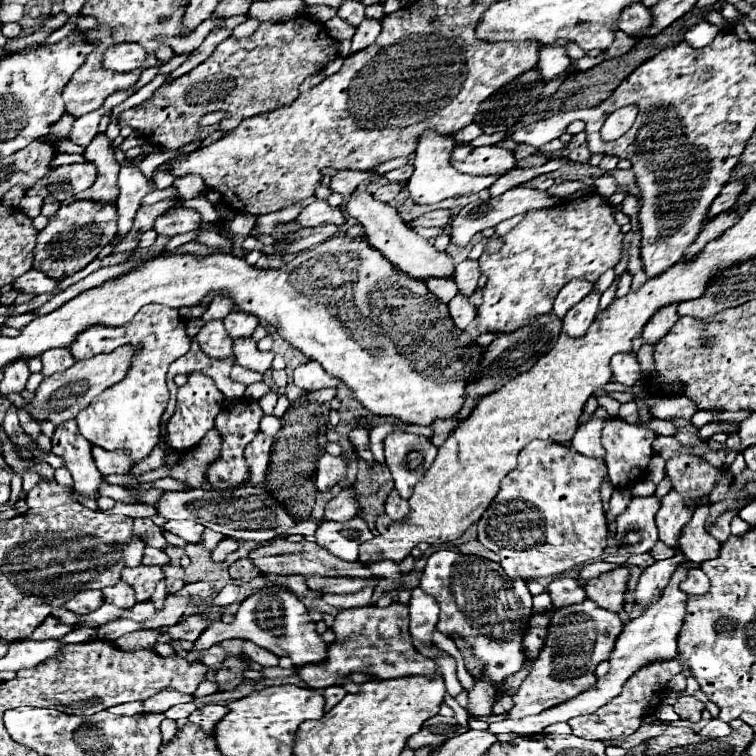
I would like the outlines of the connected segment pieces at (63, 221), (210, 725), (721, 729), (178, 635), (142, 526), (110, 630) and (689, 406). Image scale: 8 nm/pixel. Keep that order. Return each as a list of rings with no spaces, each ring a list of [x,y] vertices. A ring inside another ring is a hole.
[[[72,202],[68,206],[60,206],[60,210],[48,220],[48,226],[38,234],[34,268],[50,278],[62,280],[90,264],[116,232],[116,206],[94,206],[94,202]]]
[[[208,704],[204,708],[198,708],[194,710],[190,716],[188,716],[188,722],[192,724],[198,724],[202,728],[202,732],[206,732],[208,736],[214,734],[214,726],[226,716],[228,708],[226,706],[220,706],[220,704]]]
[[[712,718],[712,720],[708,720],[708,722],[698,730],[698,734],[710,736],[710,738],[720,738],[720,736],[730,734],[730,726],[728,726],[728,722],[722,722],[722,720],[718,720],[718,718]]]
[[[192,614],[186,620],[170,626],[168,634],[170,634],[172,640],[190,640],[190,642],[194,642],[204,628],[206,628],[204,616],[202,614]]]
[[[136,518],[134,520],[134,534],[138,538],[142,538],[148,546],[158,546],[158,548],[166,546],[166,538],[164,538],[162,530],[150,518]]]
[[[118,618],[96,628],[98,638],[108,641],[116,641],[118,638],[124,636],[124,634],[141,629],[146,629],[146,626],[127,618]]]
[[[658,396],[656,404],[650,408],[650,414],[662,420],[670,418],[692,418],[696,412],[696,402],[686,396]]]

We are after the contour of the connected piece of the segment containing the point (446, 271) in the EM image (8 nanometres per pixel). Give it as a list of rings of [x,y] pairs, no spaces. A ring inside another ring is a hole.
[[[354,192],[346,202],[346,212],[348,216],[356,218],[364,226],[370,246],[382,252],[382,256],[390,260],[398,270],[414,278],[420,278],[420,280],[426,280],[430,276],[452,276],[454,274],[454,262],[444,252],[438,252],[430,240],[424,240],[418,234],[414,234],[410,226],[398,216],[394,206],[374,200],[372,194],[368,192]]]

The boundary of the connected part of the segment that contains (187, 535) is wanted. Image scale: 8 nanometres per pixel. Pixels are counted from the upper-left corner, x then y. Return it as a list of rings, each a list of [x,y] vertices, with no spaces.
[[[168,520],[164,524],[164,530],[172,532],[172,534],[176,534],[180,538],[184,538],[190,544],[198,542],[200,534],[204,532],[204,528],[198,522],[190,522],[190,520]]]

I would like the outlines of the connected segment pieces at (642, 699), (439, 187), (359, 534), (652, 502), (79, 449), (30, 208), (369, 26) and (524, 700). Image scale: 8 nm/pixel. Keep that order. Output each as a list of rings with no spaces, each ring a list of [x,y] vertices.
[[[680,660],[654,662],[654,664],[638,670],[638,674],[630,676],[630,680],[626,682],[626,690],[622,690],[618,698],[614,698],[606,706],[598,708],[594,714],[572,718],[568,722],[568,726],[572,728],[574,736],[588,738],[588,740],[614,740],[614,738],[620,738],[620,736],[630,736],[630,734],[634,734],[640,728],[640,716],[652,712],[652,708],[660,704],[660,692],[664,688],[664,684],[674,674],[678,674],[680,670],[682,670]]]
[[[426,132],[420,138],[418,148],[416,148],[416,158],[414,158],[414,172],[412,172],[412,178],[406,184],[410,198],[416,204],[432,206],[432,204],[438,204],[446,198],[476,194],[484,188],[490,188],[490,184],[498,180],[498,176],[468,176],[468,174],[458,172],[450,162],[452,146],[454,146],[452,136],[442,136],[442,134],[436,134],[436,132]]]
[[[354,516],[346,522],[320,520],[316,528],[316,542],[330,550],[334,556],[354,562],[358,558],[360,544],[372,540],[372,532],[362,516]]]
[[[654,496],[632,498],[628,508],[616,518],[616,540],[618,554],[642,554],[650,552],[658,542],[654,514],[658,512],[660,500]]]
[[[74,420],[62,422],[56,426],[52,436],[52,452],[64,458],[64,466],[70,470],[74,480],[74,492],[84,498],[96,498],[102,484],[102,474],[92,460],[92,444],[78,434]]]
[[[24,194],[24,198],[22,198],[22,210],[24,210],[30,218],[36,218],[36,216],[40,214],[40,206],[42,206],[40,200],[32,200],[28,194]]]
[[[364,18],[362,24],[356,28],[356,34],[352,36],[352,50],[350,52],[356,52],[356,50],[362,50],[362,48],[370,46],[378,38],[380,28],[382,28],[380,20]]]
[[[590,606],[588,610],[574,614],[568,614],[568,608],[554,610],[544,648],[540,650],[538,658],[530,666],[528,676],[522,680],[520,688],[512,696],[514,708],[510,710],[510,718],[540,714],[542,710],[562,704],[588,690],[590,686],[596,686],[594,670],[602,660],[610,658],[622,628],[624,624],[618,614],[598,606]]]

